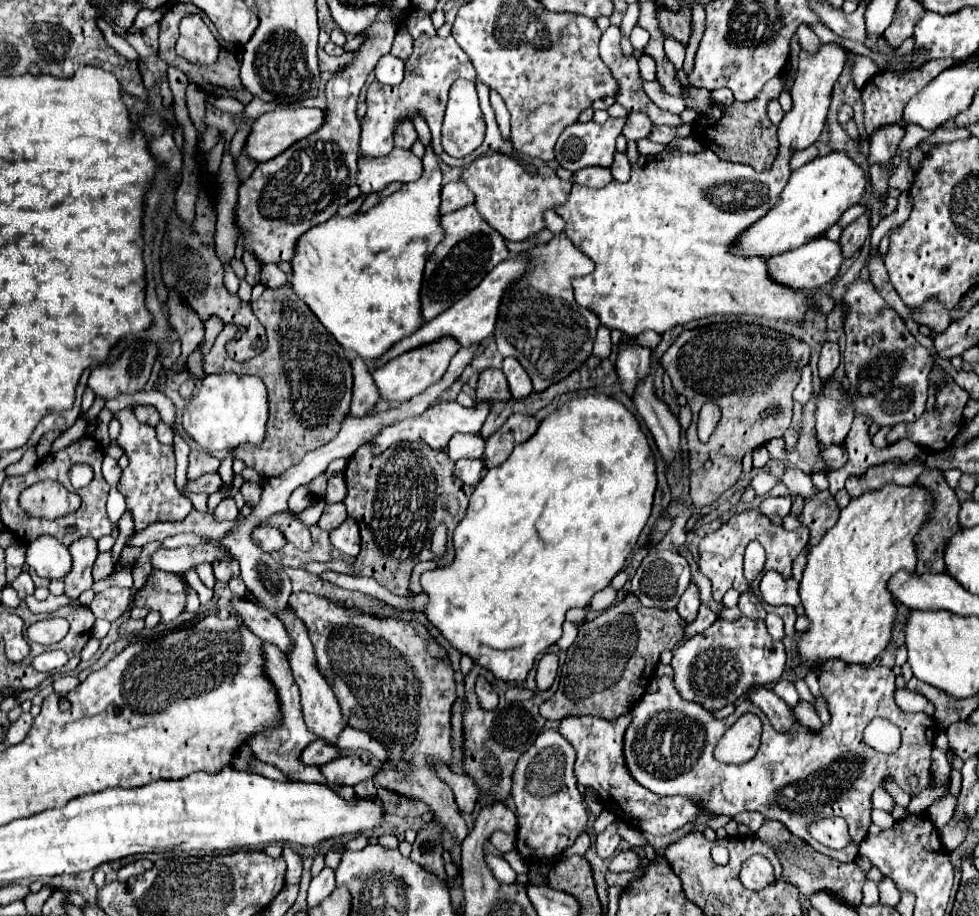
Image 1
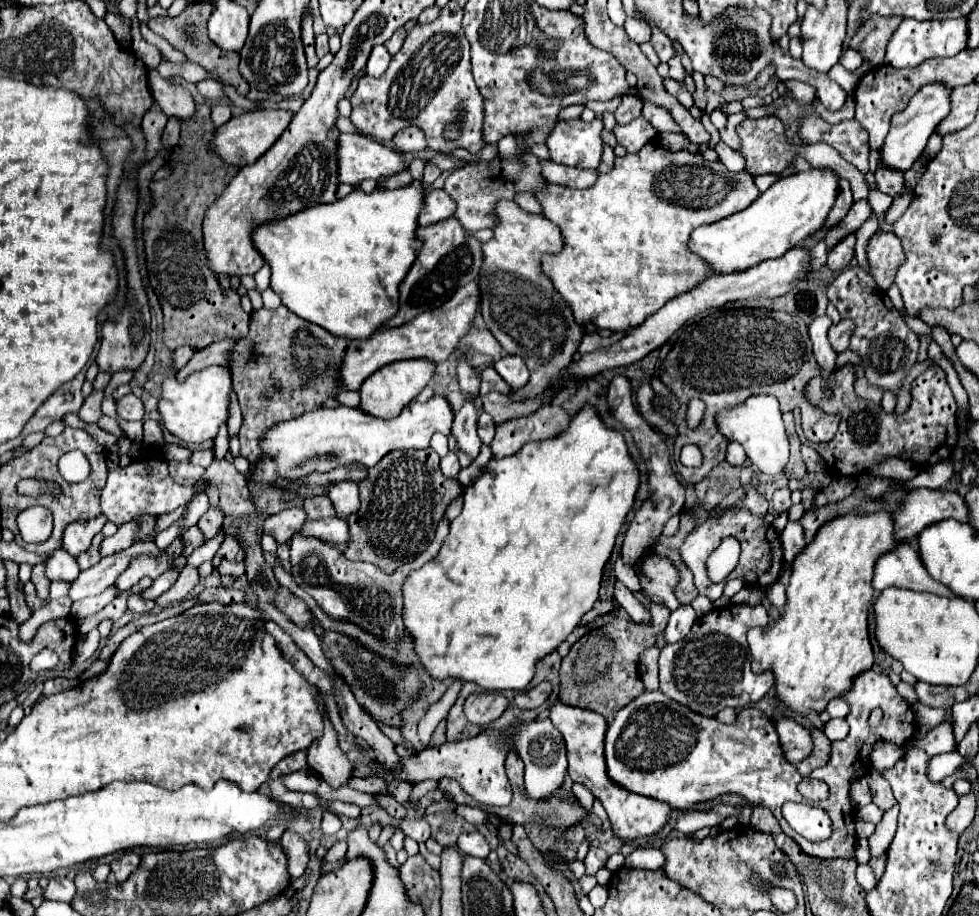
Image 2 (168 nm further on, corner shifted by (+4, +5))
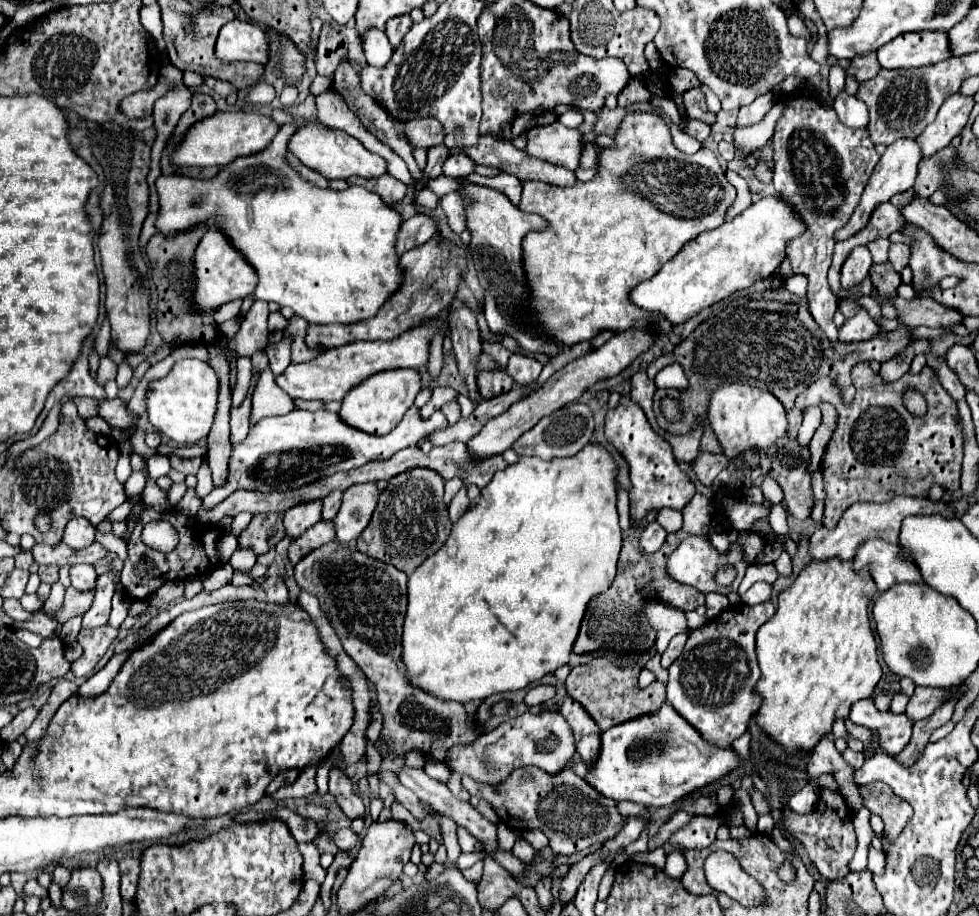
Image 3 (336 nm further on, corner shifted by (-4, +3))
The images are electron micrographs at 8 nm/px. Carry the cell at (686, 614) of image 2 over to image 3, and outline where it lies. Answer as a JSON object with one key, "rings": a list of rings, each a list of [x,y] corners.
{"rings":[[[676,634],[676,636],[670,640],[668,648],[666,648],[664,654],[662,654],[662,666],[664,666],[664,668],[668,668],[668,666],[670,666],[670,664],[680,656],[686,638],[688,638],[688,634]]]}

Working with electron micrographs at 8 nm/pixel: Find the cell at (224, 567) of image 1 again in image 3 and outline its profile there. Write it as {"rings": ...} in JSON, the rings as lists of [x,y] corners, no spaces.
{"rings":[[[256,514],[248,528],[238,536],[238,548],[250,548],[256,556],[266,554],[284,538],[280,514]]]}

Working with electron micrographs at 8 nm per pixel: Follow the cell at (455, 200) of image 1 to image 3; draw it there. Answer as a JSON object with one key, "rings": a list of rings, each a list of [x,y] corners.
{"rings":[[[428,212],[416,214],[402,224],[396,250],[398,250],[398,254],[404,254],[406,250],[428,242],[438,232],[440,232],[440,226],[438,226],[438,220],[434,214],[428,214]]]}

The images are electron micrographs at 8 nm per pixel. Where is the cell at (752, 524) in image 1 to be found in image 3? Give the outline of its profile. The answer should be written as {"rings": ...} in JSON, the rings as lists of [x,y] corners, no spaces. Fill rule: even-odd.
{"rings":[[[692,534],[692,536],[688,536],[686,540],[682,540],[680,546],[672,552],[672,556],[670,556],[666,568],[668,568],[668,574],[670,574],[674,580],[678,580],[678,582],[682,582],[682,584],[690,584],[690,586],[698,588],[702,594],[710,594],[710,592],[730,594],[730,592],[736,592],[736,590],[738,590],[738,584],[742,582],[742,578],[744,578],[748,566],[750,566],[750,562],[744,558],[744,548],[740,546],[740,542],[732,542],[730,548],[728,548],[728,552],[718,552],[718,550],[712,546],[712,542],[708,540],[708,536]],[[728,562],[730,562],[730,564],[736,564],[736,568],[738,568],[740,574],[738,574],[738,578],[736,578],[730,586],[720,588],[720,586],[716,586],[716,582],[714,582],[714,570],[716,570],[718,564],[728,564]]]}

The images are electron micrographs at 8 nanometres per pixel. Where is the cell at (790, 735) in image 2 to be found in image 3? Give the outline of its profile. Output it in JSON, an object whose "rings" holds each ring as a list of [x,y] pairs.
{"rings":[[[826,736],[826,738],[820,738],[820,742],[808,752],[806,756],[806,772],[816,778],[824,772],[830,772],[834,774],[838,786],[840,786],[840,792],[844,794],[846,798],[846,804],[850,806],[850,810],[860,810],[864,808],[864,798],[860,798],[860,786],[856,782],[852,782],[852,774],[854,774],[854,768],[848,766],[844,760],[842,760],[842,754],[834,748],[834,742]]]}

